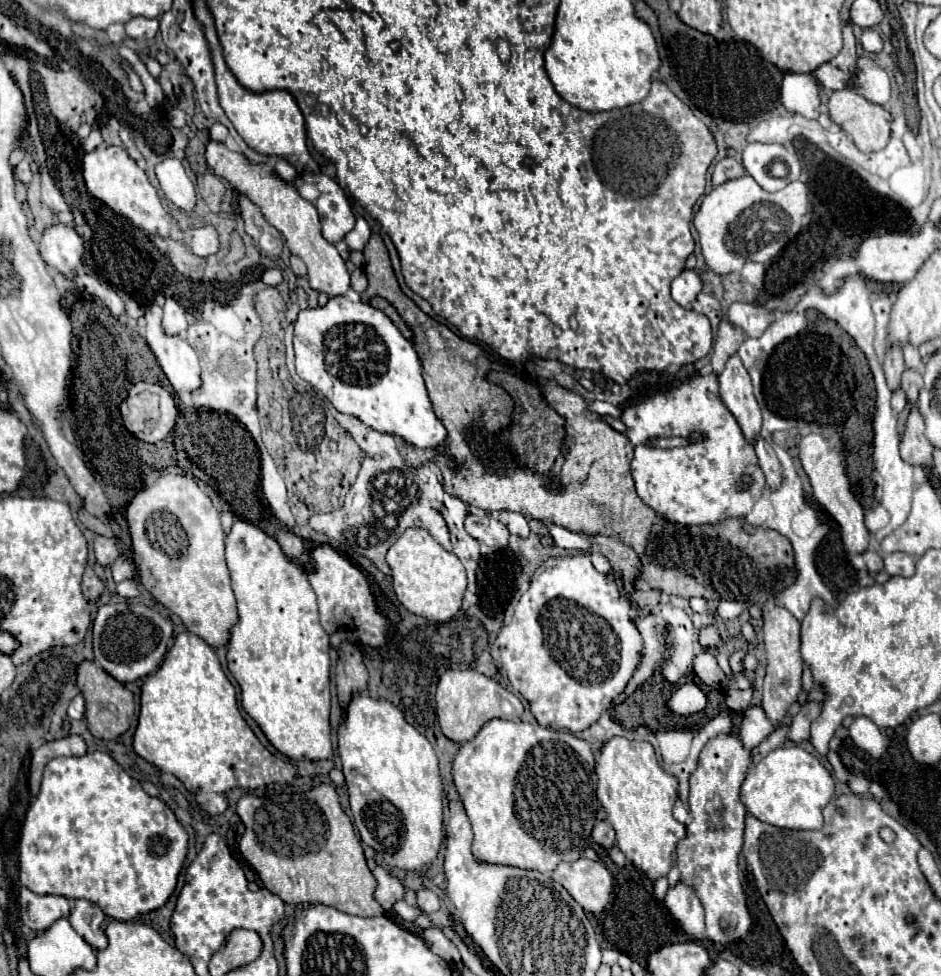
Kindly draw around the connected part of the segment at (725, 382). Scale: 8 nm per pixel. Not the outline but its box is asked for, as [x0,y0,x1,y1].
[718,356,762,444]

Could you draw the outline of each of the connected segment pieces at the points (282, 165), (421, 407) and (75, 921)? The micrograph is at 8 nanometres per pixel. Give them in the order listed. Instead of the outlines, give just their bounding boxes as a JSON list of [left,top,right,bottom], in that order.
[[274,160,298,184],[294,296,446,456],[70,900,108,950]]

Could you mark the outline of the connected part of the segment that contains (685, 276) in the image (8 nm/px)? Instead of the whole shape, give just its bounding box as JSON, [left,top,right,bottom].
[672,270,702,306]

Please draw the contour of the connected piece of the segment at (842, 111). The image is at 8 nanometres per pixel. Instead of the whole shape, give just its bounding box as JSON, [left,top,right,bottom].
[828,88,892,152]

